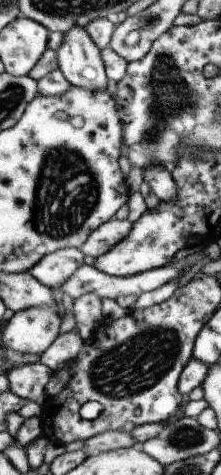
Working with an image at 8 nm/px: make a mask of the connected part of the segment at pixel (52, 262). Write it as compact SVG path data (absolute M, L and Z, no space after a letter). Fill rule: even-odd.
M66 248L42 257L30 271L42 285L57 288L64 285L82 265L85 255L80 248Z

